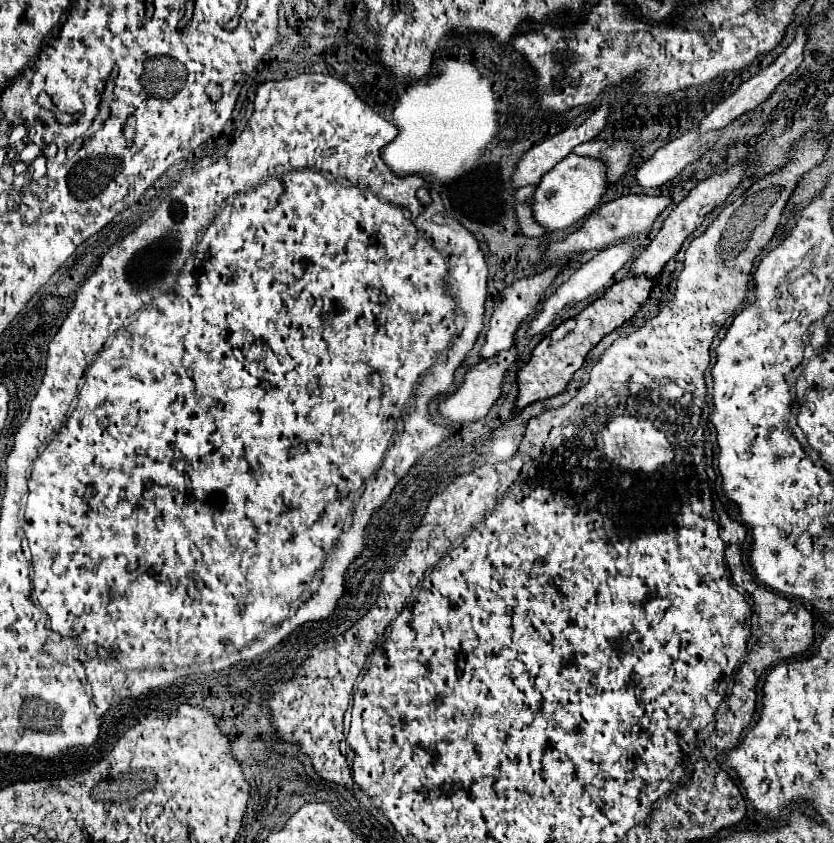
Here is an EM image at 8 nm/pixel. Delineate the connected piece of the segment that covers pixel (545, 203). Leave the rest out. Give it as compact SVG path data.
M575 153L565 157L537 185L537 191L533 195L533 217L535 217L535 221L539 221L547 231L557 231L557 229L571 227L579 219L593 213L601 205L607 189L611 187L607 171L609 171L609 167L605 165L605 161L581 157Z

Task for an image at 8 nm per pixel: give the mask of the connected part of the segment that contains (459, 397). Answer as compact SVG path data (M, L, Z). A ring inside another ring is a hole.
M511 347L509 351L501 351L491 359L481 361L479 365L475 365L473 369L467 371L463 385L449 397L445 397L439 403L439 411L443 415L443 419L447 423L463 423L463 421L477 421L481 417L485 417L489 413L489 409L497 403L497 399L501 397L501 389L503 389L503 381L505 381L505 373L517 363L519 355L517 349Z

